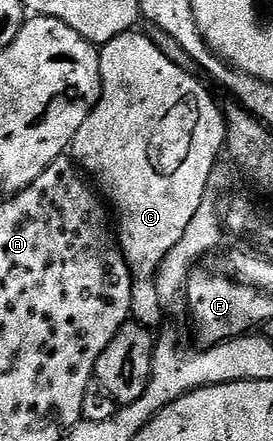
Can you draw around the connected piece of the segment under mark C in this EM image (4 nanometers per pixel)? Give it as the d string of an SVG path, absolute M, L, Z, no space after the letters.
M139 30L123 32L99 48L99 73L103 79L103 92L81 130L77 130L69 152L113 209L119 248L131 266L134 323L155 330L165 316L165 309L157 300L156 268L180 241L193 214L208 195L211 173L217 167L215 159L219 152L221 156L227 142L227 122L223 118L223 108L215 105L198 75L169 62L169 58L153 46L150 35L143 33L142 36Z

